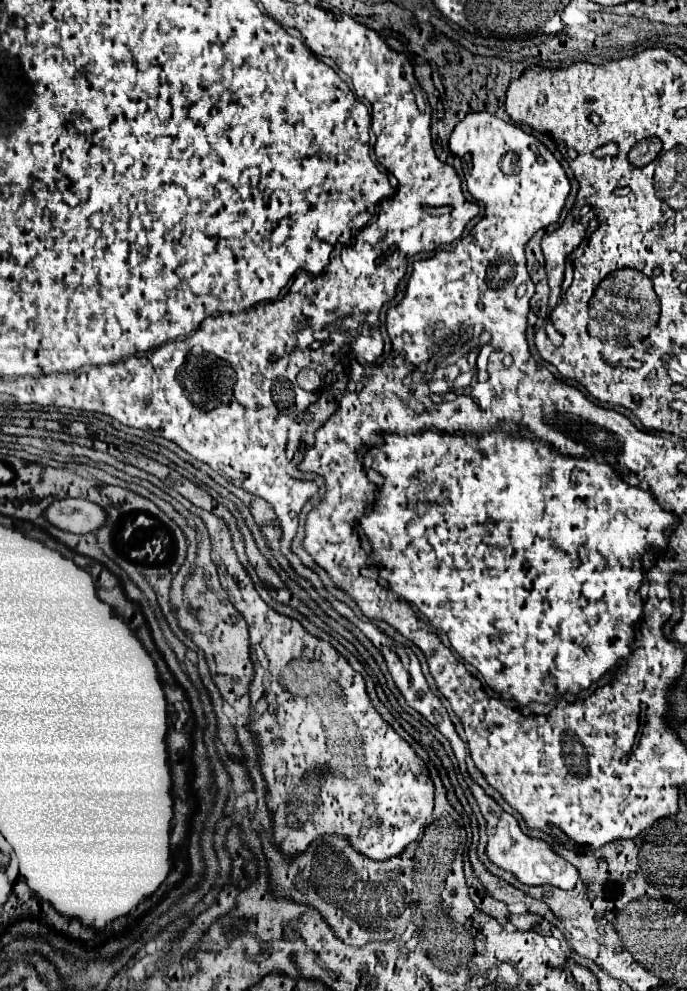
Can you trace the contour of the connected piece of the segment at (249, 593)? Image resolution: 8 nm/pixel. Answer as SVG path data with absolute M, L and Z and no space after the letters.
M28 439L28 443L60 455L90 457L130 477L150 481L204 521L220 583L248 623L250 659L254 661L248 729L258 739L258 767L266 781L266 807L274 829L272 845L278 845L286 857L296 857L318 837L340 835L374 861L402 855L422 833L434 809L434 785L424 761L384 723L368 699L362 675L330 643L306 633L298 621L278 615L260 599L236 559L224 521L194 507L154 475L106 453L52 439Z

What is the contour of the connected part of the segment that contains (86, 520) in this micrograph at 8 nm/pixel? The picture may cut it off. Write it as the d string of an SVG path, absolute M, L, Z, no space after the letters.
M60 499L44 509L50 525L68 533L92 533L106 521L106 511L86 499Z

